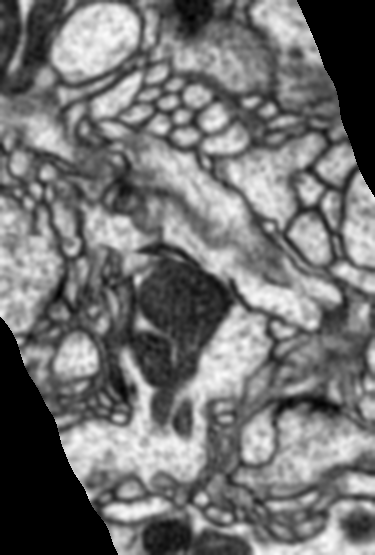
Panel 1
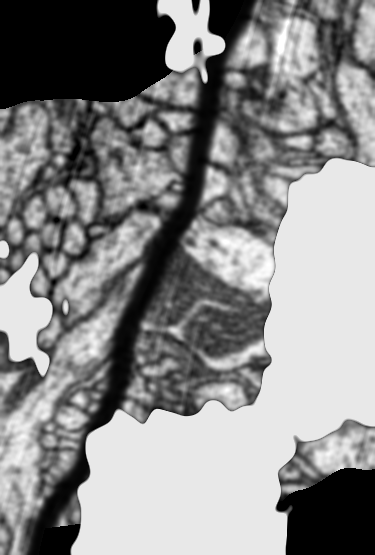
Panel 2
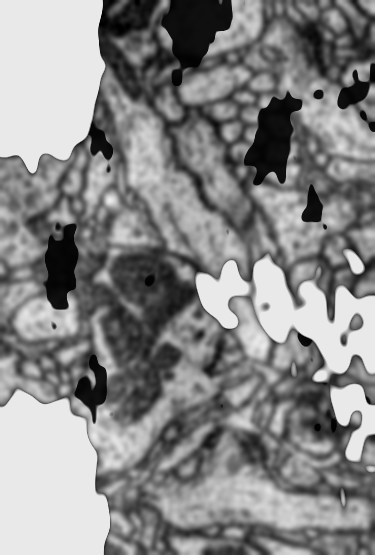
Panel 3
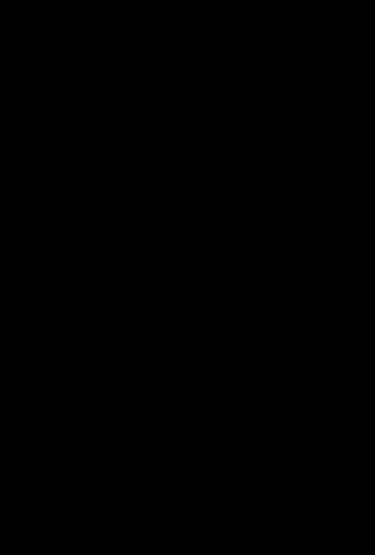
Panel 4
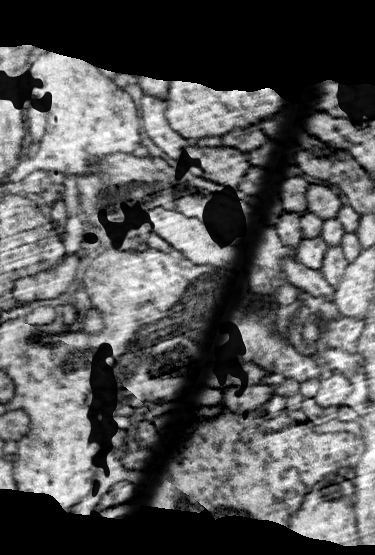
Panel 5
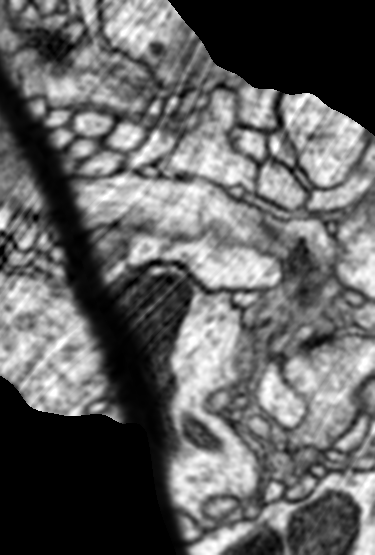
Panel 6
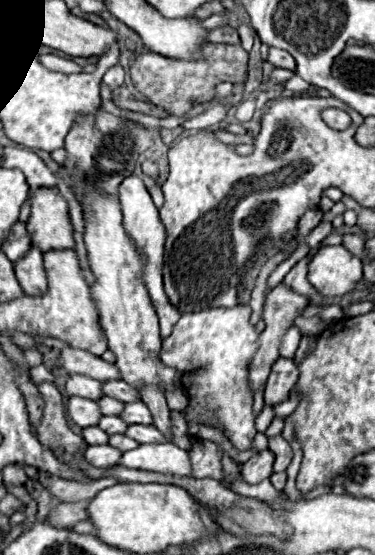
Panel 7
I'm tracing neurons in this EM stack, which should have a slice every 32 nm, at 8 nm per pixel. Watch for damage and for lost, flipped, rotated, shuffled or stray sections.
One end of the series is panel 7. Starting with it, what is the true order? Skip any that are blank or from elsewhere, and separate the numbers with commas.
7, 5, 6, 1, 2, 3

